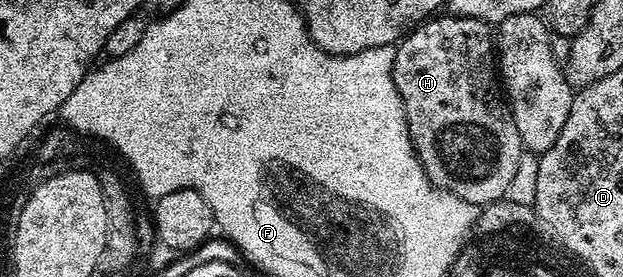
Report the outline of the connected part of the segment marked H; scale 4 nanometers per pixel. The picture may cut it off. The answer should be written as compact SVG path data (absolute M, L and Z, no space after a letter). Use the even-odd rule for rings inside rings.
M433 16L421 22L400 39L394 56L394 84L402 96L412 146L433 186L485 208L507 195L525 149L498 81L493 27L473 18L440 17Z

